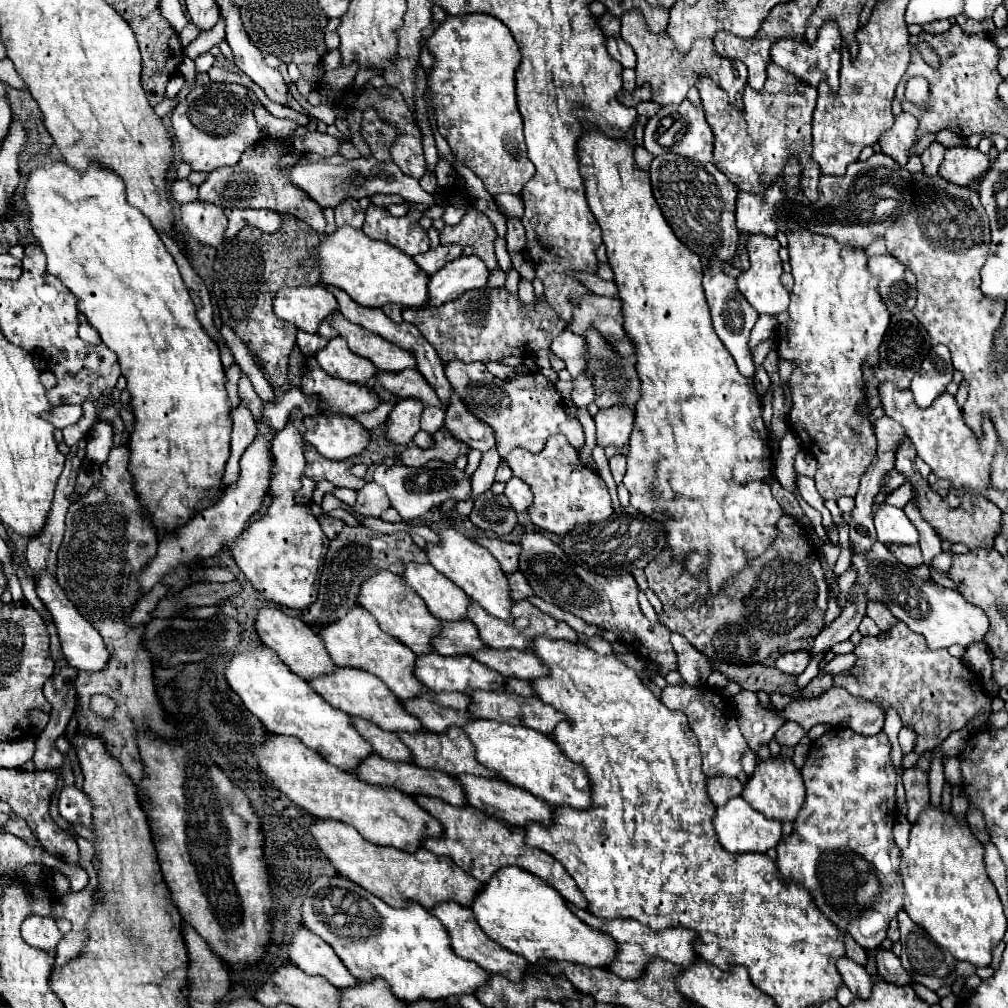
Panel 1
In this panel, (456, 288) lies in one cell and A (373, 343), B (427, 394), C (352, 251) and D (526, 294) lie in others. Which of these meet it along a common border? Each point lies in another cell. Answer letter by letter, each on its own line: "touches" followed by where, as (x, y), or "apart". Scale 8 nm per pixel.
A: apart
B: apart
C: touches (427, 290)
D: apart

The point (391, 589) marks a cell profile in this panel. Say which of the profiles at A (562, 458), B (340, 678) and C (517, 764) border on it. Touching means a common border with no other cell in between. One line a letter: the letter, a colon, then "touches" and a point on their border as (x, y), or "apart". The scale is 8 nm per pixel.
A: apart
B: apart
C: apart

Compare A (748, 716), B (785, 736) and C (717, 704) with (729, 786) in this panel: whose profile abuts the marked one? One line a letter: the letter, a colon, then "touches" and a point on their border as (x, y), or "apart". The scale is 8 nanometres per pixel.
A: apart
B: apart
C: touches (722, 775)

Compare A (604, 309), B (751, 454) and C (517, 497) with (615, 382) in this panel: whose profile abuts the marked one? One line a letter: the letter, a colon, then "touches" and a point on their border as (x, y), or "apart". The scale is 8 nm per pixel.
A: touches (608, 343)
B: touches (639, 380)
C: apart

